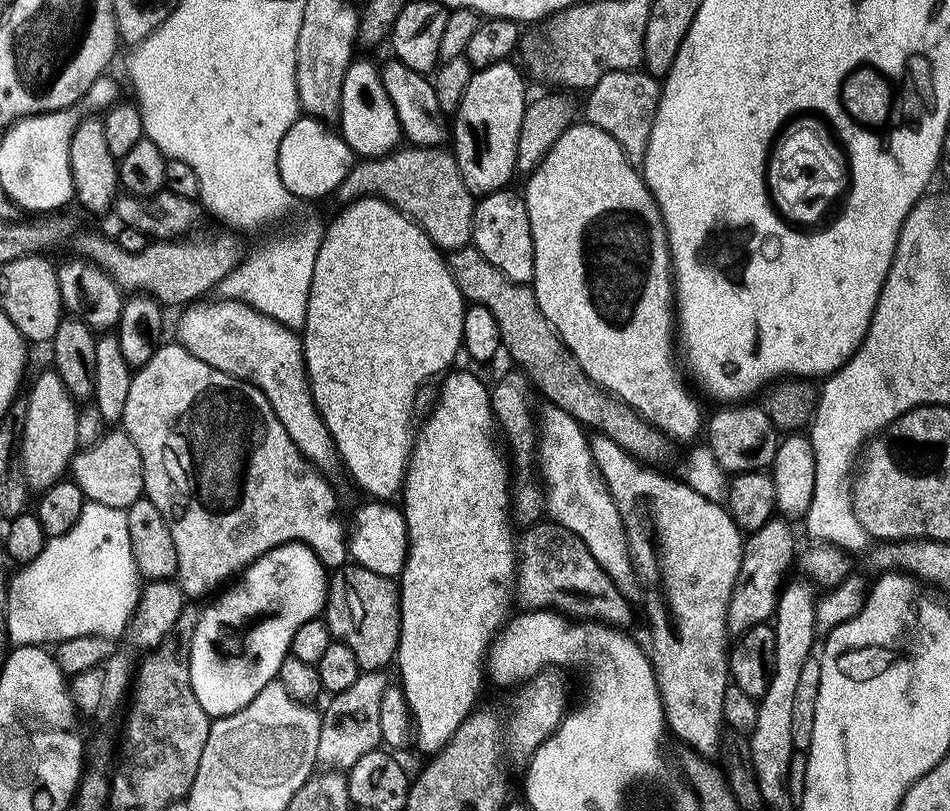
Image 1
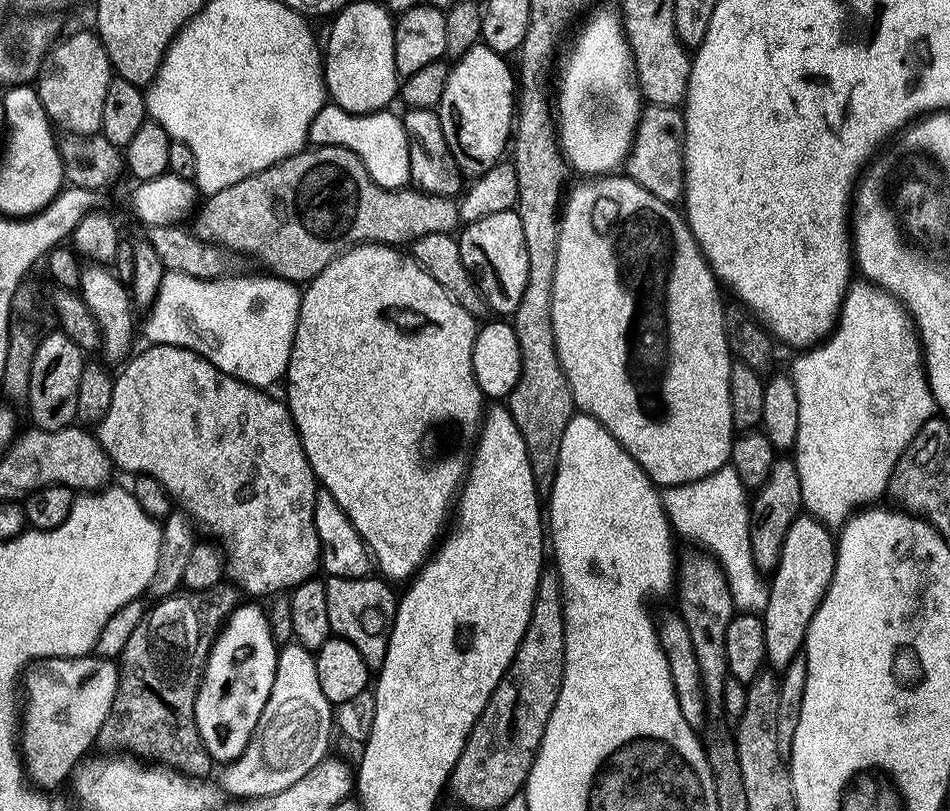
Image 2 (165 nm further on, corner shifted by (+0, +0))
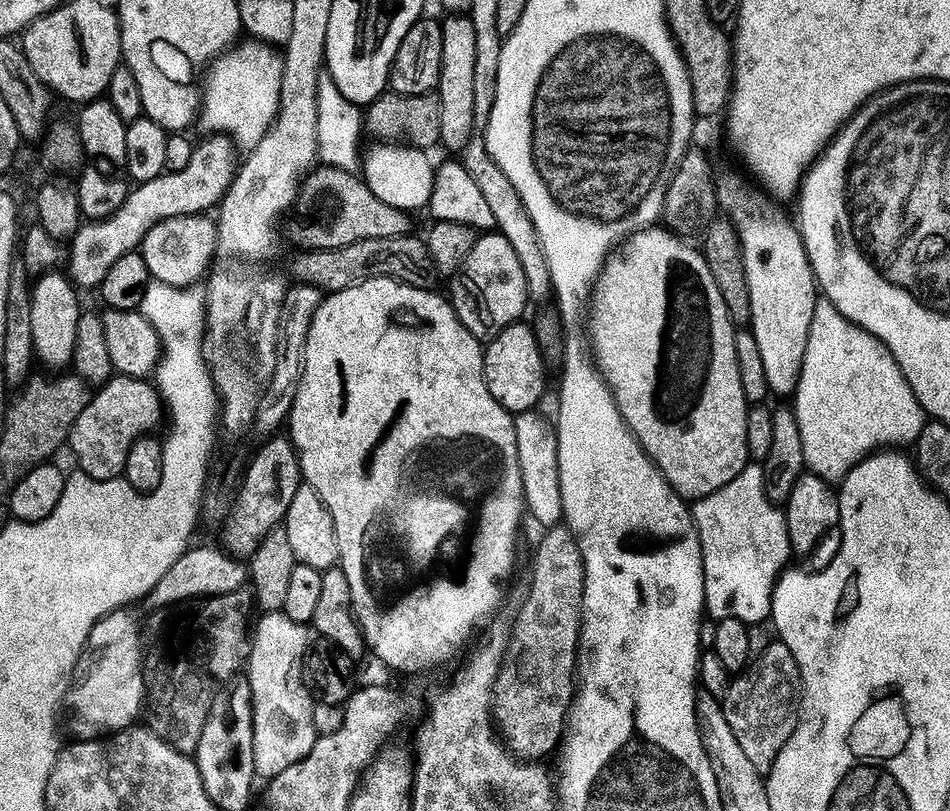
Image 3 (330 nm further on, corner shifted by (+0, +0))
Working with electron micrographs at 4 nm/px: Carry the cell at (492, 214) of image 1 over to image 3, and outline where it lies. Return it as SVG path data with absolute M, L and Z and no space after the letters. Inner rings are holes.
M488 230L477 235L470 252L460 264L458 275L452 281L454 281L452 296L450 295L452 308L462 322L462 326L466 326L466 330L470 330L470 334L474 334L481 342L497 336L506 326L517 323L523 317L520 315L523 314L524 307L529 307L530 304L522 262L518 262L518 254L514 254L514 246L510 246L510 242L506 242L506 238L496 230Z

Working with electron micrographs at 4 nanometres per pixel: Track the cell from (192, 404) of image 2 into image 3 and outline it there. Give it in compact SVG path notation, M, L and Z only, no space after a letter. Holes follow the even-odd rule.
M113 375L111 380L99 385L91 393L89 404L78 414L77 420L69 430L66 444L68 448L72 447L72 452L76 455L75 467L95 480L117 479L124 471L129 446L138 437L153 431L152 427L160 420L160 412L162 416L162 401L155 383L139 376Z

